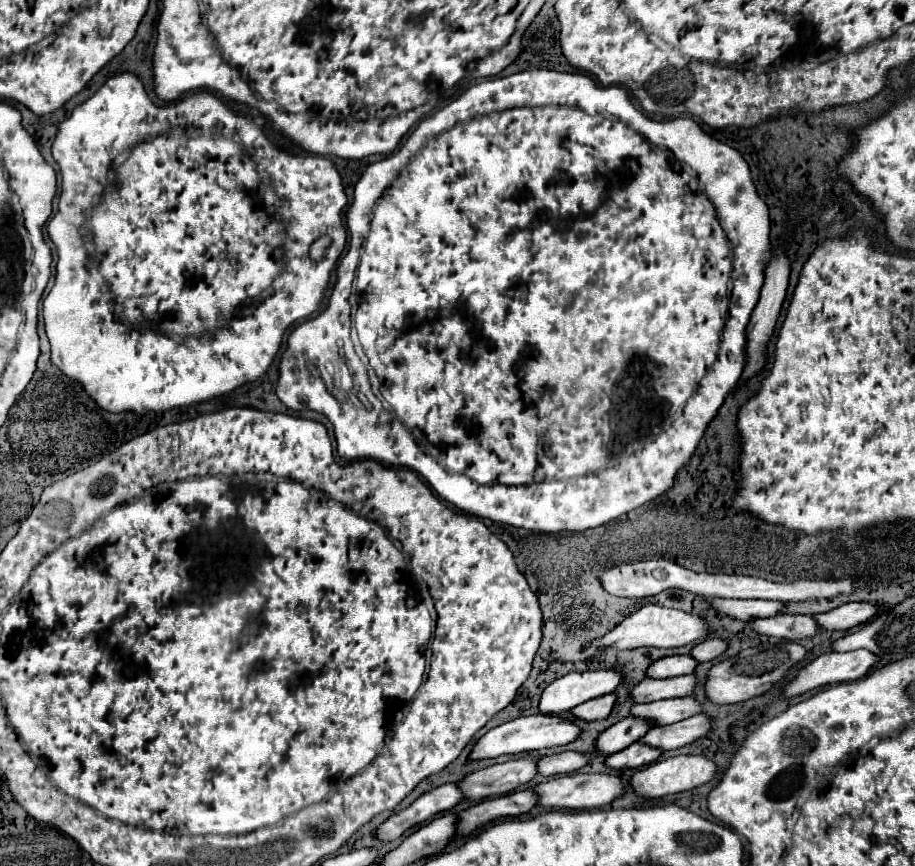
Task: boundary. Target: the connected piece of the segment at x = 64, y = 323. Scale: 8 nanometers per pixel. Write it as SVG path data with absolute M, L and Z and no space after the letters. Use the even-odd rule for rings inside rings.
M126 72L126 74L112 76L92 98L88 98L86 102L82 102L80 106L76 106L74 112L60 124L58 134L56 134L56 138L54 138L54 144L52 144L52 156L54 156L54 160L56 160L58 166L60 166L60 174L62 174L62 192L60 192L60 198L58 198L58 212L56 212L56 214L50 218L50 222L48 222L48 236L50 236L50 240L54 242L54 246L56 246L56 250L58 250L58 266L56 266L56 282L54 282L50 294L46 296L44 308L42 308L42 312L44 312L44 324L46 324L46 334L48 334L48 340L50 340L50 346L52 346L52 364L58 366L68 378L80 382L82 388L98 402L98 406L100 406L102 410L110 410L110 412L132 410L132 412L136 412L136 414L144 414L144 412L150 412L150 410L152 410L152 412L164 412L164 410L172 410L172 408L180 408L180 406L192 406L192 404L210 400L210 398L214 398L214 396L220 396L220 394L226 394L226 392L234 390L236 386L242 386L242 384L246 384L246 382L252 382L252 380L260 378L260 376L268 370L268 366L272 364L272 360L274 360L274 356L276 356L276 352L278 352L278 348L280 348L280 342L282 342L282 336L284 336L286 328L290 328L290 326L292 326L294 322L298 322L298 320L308 318L310 314L314 314L314 312L318 310L318 306L320 306L320 302L322 302L322 296L324 296L324 290L326 290L326 284L328 284L328 280L330 280L330 272L334 270L334 266L336 266L336 262L338 262L338 258L340 258L340 254L342 254L342 250L344 250L344 246L346 246L346 230L344 230L344 224L342 224L342 210L344 210L344 206L346 206L348 200L346 200L346 194L344 194L344 186L342 186L340 174L336 172L334 164L332 164L330 160L322 158L322 156L290 156L288 152L280 150L280 148L274 144L272 136L270 136L268 130L266 130L266 118L262 118L262 116L258 116L258 118L238 116L238 114L234 114L222 100L218 100L218 98L216 98L214 94L210 94L210 92L200 92L200 94L194 94L194 96L184 98L184 100L180 100L180 102L165 104L162 105L162 108L158 108L158 106L148 98L144 86L140 84L140 80L138 80L134 74L128 74L128 72ZM202 120L214 120L214 126L204 126ZM226 122L236 122L236 124L234 124L234 128L228 128ZM182 132L188 134L188 136L194 136L194 134L212 134L214 138L202 136L202 138L190 140L190 138L186 138L186 136L174 136L174 134L182 134ZM220 136L234 136L234 138L240 140L242 146L236 144L232 138L220 138ZM114 166L118 166L118 180L120 180L120 184L118 184L116 190L108 192L110 188L116 186L116 182L112 182L112 180L114 180L114 176L112 176ZM258 178L260 178L260 186L262 186L262 188L264 188L264 186L272 186L272 188L276 190L278 196L274 194L272 188L260 190L260 188L258 188ZM320 236L328 236L328 238L332 238L332 242L330 242L330 246L328 246L328 250L326 250L326 256L324 256L320 262L312 262L310 256L308 256L308 248L310 248L310 244L312 244L316 238L320 238ZM280 246L282 246L282 252L284 252L284 258L286 258L282 270L280 270L280 260L282 260ZM100 274L108 280L110 290L108 290L106 280L104 280ZM264 290L266 290L268 294L266 294L266 298L260 302L258 308L252 308L252 312L250 312L252 316L242 314L242 310L244 310L246 306L250 306L254 300L258 300L258 298L262 296ZM116 304L122 306L122 316L124 316L124 322L126 322L128 326L124 326L122 320L116 316Z

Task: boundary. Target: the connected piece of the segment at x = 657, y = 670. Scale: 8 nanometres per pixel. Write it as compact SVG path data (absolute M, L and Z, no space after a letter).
M666 656L656 660L648 668L648 678L674 678L692 674L696 670L698 662L692 656Z

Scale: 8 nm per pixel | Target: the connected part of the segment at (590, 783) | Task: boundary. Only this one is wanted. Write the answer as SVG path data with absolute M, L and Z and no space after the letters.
M612 774L558 776L538 784L538 804L560 810L602 808L624 794L624 784Z

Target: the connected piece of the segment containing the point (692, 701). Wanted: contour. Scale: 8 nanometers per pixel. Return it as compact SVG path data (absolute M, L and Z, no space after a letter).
M686 696L686 698L658 700L658 702L650 702L650 704L634 704L630 714L638 716L638 718L648 718L654 724L674 724L674 722L686 720L690 716L704 714L704 708L696 698Z

